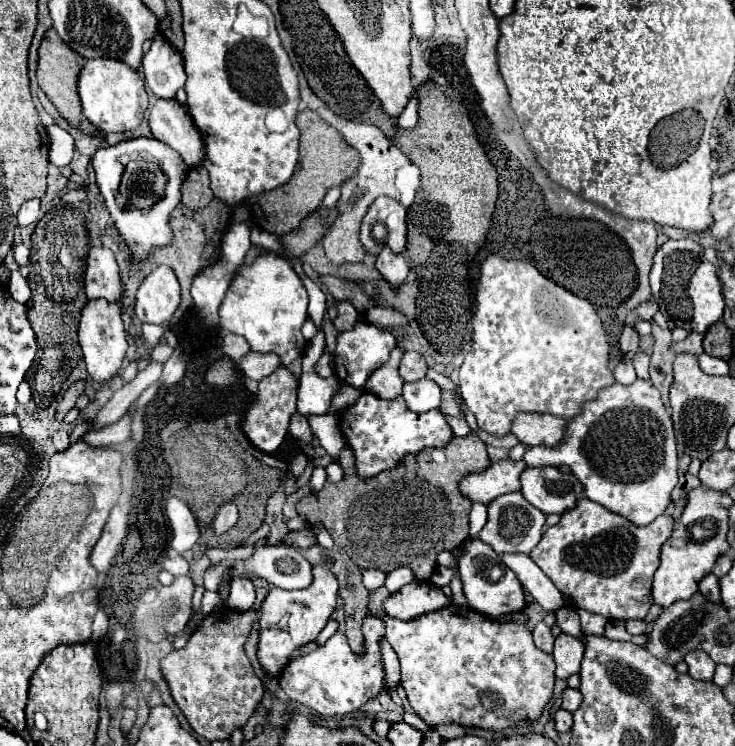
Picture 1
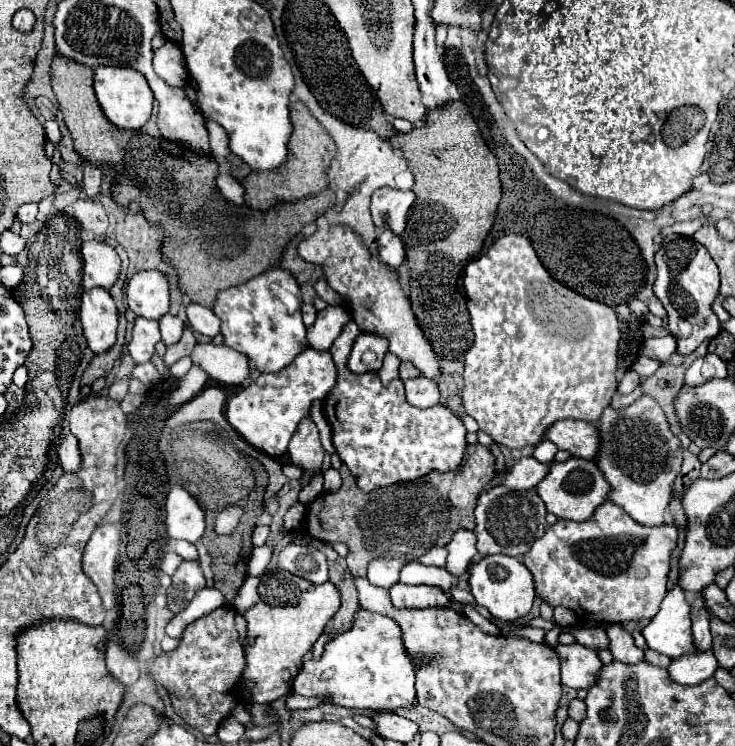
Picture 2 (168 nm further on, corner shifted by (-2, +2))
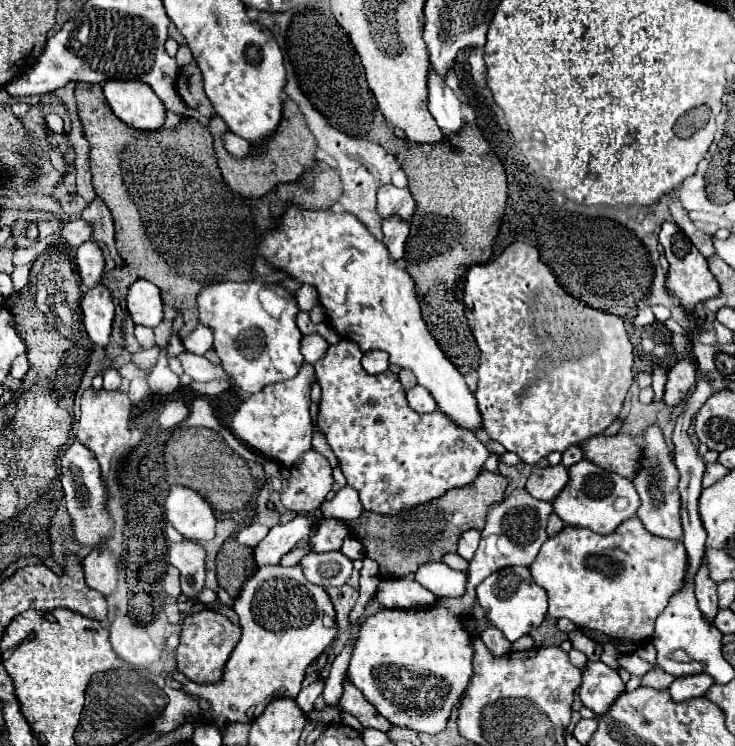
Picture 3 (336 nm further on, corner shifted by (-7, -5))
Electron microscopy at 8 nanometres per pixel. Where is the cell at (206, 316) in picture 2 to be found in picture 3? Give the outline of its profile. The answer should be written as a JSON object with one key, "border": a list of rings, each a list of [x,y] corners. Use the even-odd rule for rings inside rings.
{"border":[[[198,326],[190,336],[182,338],[182,346],[186,348],[186,352],[204,354],[206,350],[212,348],[212,334],[210,334],[210,328]]]}

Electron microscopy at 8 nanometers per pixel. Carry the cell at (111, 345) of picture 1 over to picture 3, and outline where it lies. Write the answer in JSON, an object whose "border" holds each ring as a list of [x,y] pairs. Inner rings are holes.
{"border":[[[96,284],[86,290],[80,308],[84,314],[84,328],[90,340],[98,346],[106,346],[114,320],[114,304],[108,288],[104,284]]]}

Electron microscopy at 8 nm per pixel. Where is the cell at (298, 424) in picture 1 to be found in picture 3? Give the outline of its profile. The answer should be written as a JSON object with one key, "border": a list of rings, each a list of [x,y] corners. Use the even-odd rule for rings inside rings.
{"border":[[[316,450],[304,452],[304,456],[292,464],[290,474],[286,490],[280,492],[284,508],[296,514],[310,514],[318,510],[334,484],[328,460]]]}

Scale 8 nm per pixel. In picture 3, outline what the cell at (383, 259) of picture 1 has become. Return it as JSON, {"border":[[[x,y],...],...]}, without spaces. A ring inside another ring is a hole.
{"border":[[[388,216],[382,220],[382,232],[384,232],[384,244],[390,250],[390,256],[394,260],[400,260],[404,256],[404,242],[410,232],[410,222],[400,216]]]}

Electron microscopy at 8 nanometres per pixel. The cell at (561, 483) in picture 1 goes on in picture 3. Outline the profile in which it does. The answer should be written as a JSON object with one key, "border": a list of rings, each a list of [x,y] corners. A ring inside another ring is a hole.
{"border":[[[584,458],[570,468],[570,480],[568,480],[564,492],[560,492],[552,504],[554,504],[554,512],[566,524],[590,528],[596,534],[610,534],[624,520],[636,516],[640,500],[638,500],[638,492],[636,492],[634,484],[628,478],[618,476],[614,472],[608,472],[608,470],[604,470],[604,468],[592,464],[590,460]],[[616,498],[626,498],[628,506],[624,510],[616,510],[616,506],[614,506]]]}

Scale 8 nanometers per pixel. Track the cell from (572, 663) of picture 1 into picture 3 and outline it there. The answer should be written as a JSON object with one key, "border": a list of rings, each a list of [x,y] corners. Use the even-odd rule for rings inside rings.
{"border":[[[588,662],[582,670],[582,684],[578,690],[584,706],[588,706],[596,718],[610,712],[610,706],[624,694],[622,678],[602,662]]]}

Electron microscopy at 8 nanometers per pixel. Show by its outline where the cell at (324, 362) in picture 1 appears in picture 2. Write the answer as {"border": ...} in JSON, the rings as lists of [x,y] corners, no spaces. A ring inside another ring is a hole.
{"border":[[[305,349],[293,359],[291,365],[279,373],[261,373],[249,387],[239,391],[227,405],[227,421],[249,441],[253,447],[261,449],[271,457],[279,457],[287,451],[287,443],[297,429],[299,421],[307,417],[309,405],[315,399],[325,399],[337,383],[337,367],[329,351]]]}

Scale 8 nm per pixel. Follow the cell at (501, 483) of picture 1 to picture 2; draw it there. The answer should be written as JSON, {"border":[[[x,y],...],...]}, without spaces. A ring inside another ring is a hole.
{"border":[[[523,457],[509,469],[509,473],[505,475],[501,485],[509,487],[509,489],[515,489],[515,491],[531,489],[545,477],[547,467],[549,465],[543,465],[543,463],[535,461],[533,457]]]}

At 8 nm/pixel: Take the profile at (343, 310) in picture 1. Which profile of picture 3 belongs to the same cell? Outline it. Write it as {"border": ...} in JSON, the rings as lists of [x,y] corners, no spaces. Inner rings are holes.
{"border":[[[340,340],[338,344],[328,346],[326,354],[314,362],[316,378],[322,388],[316,426],[326,436],[328,446],[332,448],[338,464],[348,480],[348,486],[358,490],[362,506],[366,512],[378,512],[394,516],[402,510],[412,510],[422,504],[428,504],[434,498],[440,498],[452,488],[468,486],[482,472],[486,458],[490,456],[488,448],[474,436],[474,432],[462,432],[454,428],[452,420],[446,420],[442,412],[418,414],[408,402],[404,388],[396,374],[390,370],[370,376],[360,366],[362,352],[352,340]],[[392,426],[426,426],[426,428],[392,428]]]}

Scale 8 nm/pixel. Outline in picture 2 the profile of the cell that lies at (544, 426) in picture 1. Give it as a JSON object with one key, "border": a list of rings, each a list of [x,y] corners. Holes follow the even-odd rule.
{"border":[[[561,419],[547,429],[545,439],[555,443],[559,449],[569,451],[573,457],[583,459],[593,459],[599,449],[597,427],[587,421]]]}

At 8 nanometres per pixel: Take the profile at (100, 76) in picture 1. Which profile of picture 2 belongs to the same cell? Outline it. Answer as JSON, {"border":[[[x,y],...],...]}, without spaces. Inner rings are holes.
{"border":[[[97,67],[93,77],[93,89],[99,101],[99,107],[107,121],[119,129],[141,129],[149,117],[153,107],[153,93],[147,85],[147,79],[129,67]]]}

